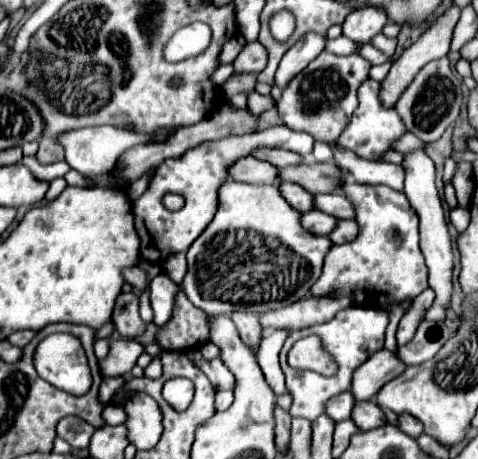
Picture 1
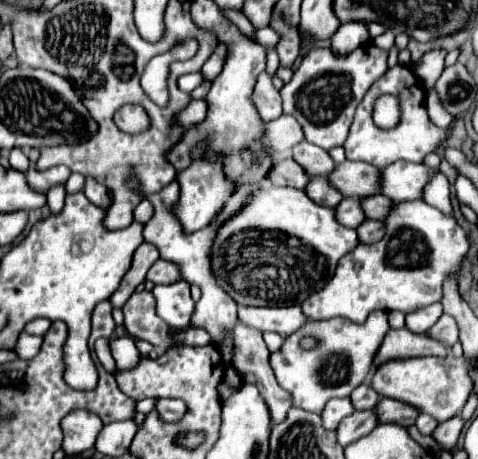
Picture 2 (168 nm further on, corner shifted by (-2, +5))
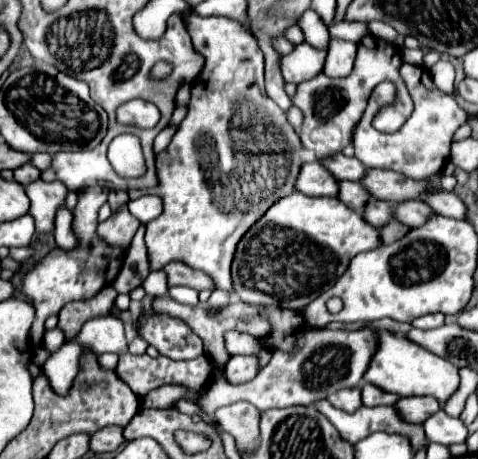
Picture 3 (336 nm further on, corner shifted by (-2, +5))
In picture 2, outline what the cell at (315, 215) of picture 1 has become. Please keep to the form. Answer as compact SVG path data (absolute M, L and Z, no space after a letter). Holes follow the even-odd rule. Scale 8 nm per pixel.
M348 197L344 201L340 201L340 205L336 205L336 219L342 221L348 227L358 227L366 217L358 205L356 197Z

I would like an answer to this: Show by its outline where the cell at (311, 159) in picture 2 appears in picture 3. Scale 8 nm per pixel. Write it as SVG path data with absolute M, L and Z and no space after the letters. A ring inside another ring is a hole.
M342 153L332 155L322 163L340 181L360 181L364 177L364 173L366 173L366 167L356 157L344 157Z

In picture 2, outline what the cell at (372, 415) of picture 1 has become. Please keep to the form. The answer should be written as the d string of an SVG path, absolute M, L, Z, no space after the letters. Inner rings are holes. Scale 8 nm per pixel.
M380 399L376 405L376 415L380 423L398 423L402 427L408 427L416 421L418 411L396 399Z

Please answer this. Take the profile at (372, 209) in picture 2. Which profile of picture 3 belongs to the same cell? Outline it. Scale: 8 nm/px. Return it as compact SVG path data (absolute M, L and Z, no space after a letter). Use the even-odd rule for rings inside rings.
M404 201L400 203L400 207L394 211L394 219L402 221L408 227L420 227L424 225L424 221L428 221L428 217L432 217L434 211L430 205L422 203L422 201Z

